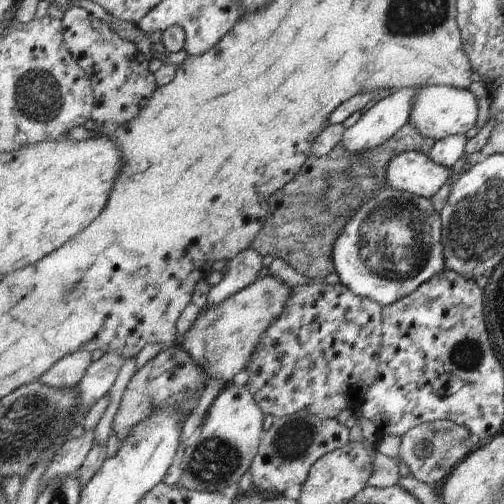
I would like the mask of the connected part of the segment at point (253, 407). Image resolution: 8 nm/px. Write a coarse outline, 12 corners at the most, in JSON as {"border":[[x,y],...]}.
{"border":[[247,386],[208,407],[178,485],[222,493],[260,446],[264,417]]}

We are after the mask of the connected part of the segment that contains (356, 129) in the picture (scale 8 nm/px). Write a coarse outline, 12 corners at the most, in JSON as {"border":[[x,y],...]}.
{"border":[[403,87],[363,111],[340,145],[358,153],[408,123],[418,88]]}

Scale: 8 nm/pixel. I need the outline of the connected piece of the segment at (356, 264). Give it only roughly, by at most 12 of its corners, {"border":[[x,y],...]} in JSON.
{"border":[[390,186],[352,215],[331,257],[385,307],[442,272],[431,199]]}

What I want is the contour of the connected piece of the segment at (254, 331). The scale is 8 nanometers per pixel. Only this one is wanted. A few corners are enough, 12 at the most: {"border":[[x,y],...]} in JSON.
{"border":[[266,275],[202,308],[178,343],[224,384],[290,287]]}

